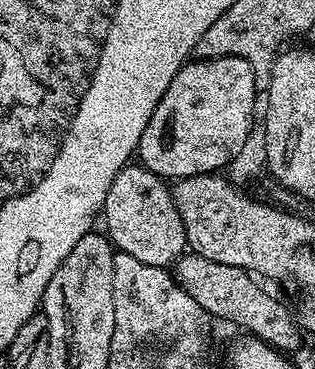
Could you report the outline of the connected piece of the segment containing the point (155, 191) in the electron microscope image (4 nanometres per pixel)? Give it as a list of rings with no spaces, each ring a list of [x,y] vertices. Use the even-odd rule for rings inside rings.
[[[131,163],[116,174],[106,195],[104,220],[105,216],[105,231],[111,245],[148,266],[166,268],[187,251],[185,222],[174,204],[167,181],[143,168],[141,163]]]

